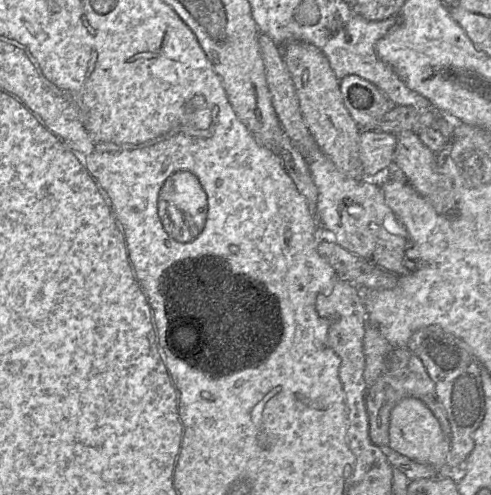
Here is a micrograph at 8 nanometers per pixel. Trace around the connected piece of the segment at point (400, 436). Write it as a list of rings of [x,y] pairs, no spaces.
[[[404,398],[392,409],[389,422],[389,447],[411,460],[433,466],[442,477],[452,475],[447,466],[450,441],[442,432],[431,410],[417,398]]]

